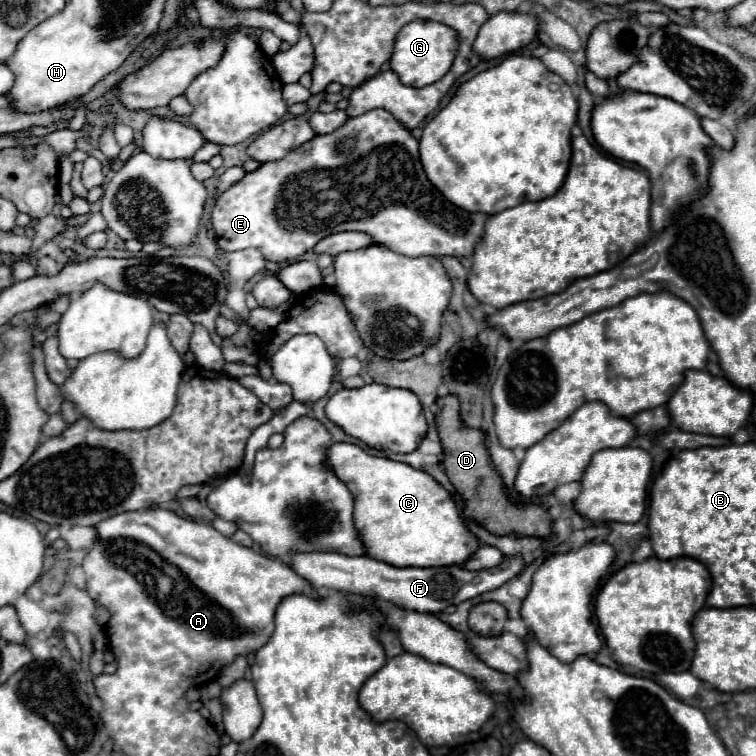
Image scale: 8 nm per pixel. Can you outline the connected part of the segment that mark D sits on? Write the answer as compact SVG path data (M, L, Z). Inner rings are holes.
M448 394L438 400L442 406L436 414L436 424L440 432L440 440L452 440L450 446L444 450L444 466L446 472L456 486L456 490L466 500L464 514L488 528L492 534L516 534L516 536L538 536L548 538L552 532L552 520L548 516L548 510L544 510L538 504L512 504L506 496L502 476L494 470L494 464L486 450L486 434L482 430L474 430L462 424L460 420L460 406L458 398L454 394Z

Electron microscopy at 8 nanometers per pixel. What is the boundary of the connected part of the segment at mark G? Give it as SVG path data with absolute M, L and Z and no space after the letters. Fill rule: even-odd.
M414 20L408 22L394 40L394 50L390 56L390 68L398 74L400 82L406 86L422 88L440 80L452 66L456 56L456 32L440 22Z

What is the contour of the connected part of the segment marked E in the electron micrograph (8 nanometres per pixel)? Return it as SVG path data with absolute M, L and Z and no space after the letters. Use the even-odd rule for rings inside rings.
M370 110L362 116L348 118L344 126L330 134L314 136L304 146L288 152L282 160L264 162L258 170L248 172L240 182L222 192L212 210L214 232L218 238L226 240L218 242L222 250L230 252L254 246L264 252L266 260L274 262L298 258L310 252L322 238L346 230L366 232L374 238L376 244L388 246L390 250L396 250L404 256L470 258L484 236L486 220L486 214L470 214L450 204L428 182L418 156L418 140L386 110ZM342 138L356 138L354 150L346 156L336 152L336 142Z

